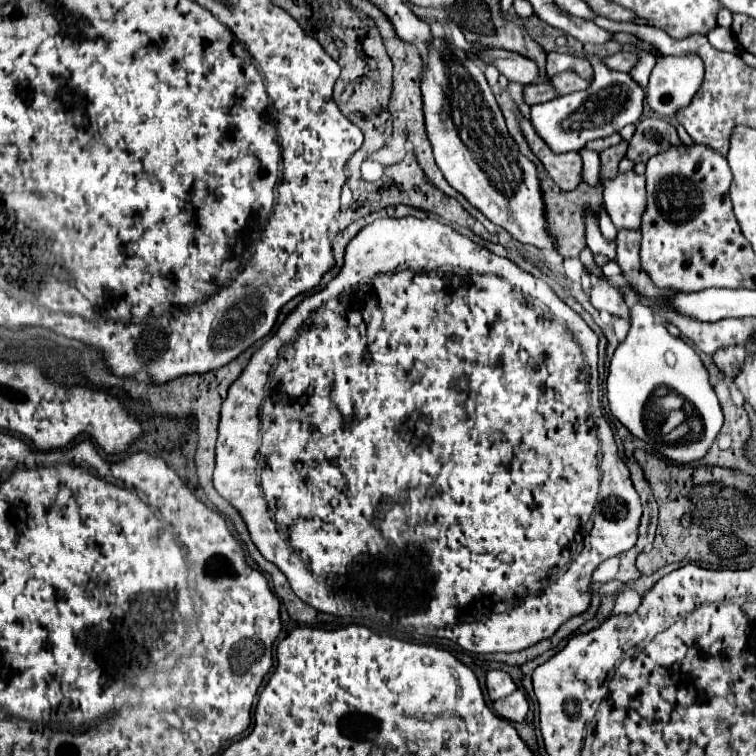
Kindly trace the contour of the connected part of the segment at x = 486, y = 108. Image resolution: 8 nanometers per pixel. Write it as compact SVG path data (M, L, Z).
M433 45L427 49L427 71L423 75L423 111L427 135L433 145L435 163L443 171L451 187L455 187L473 207L477 207L491 223L507 229L517 241L529 243L535 247L555 249L545 235L545 219L541 215L541 189L535 165L521 153L515 139L509 135L505 117L497 105L497 99L487 85L483 69L453 45L445 45L443 51L437 51Z

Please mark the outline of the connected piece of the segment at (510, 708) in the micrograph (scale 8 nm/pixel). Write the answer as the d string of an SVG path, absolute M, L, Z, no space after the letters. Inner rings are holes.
M515 691L513 695L509 695L509 697L501 699L501 701L495 701L493 707L495 707L497 715L501 715L503 719L513 721L513 723L523 721L527 717L527 713L529 713L527 699L525 699L525 695L521 691Z

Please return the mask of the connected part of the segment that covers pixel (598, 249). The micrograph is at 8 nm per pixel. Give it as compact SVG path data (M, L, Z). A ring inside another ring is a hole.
M585 207L585 223L587 223L587 247L597 253L597 255L605 255L609 259L615 257L615 243L609 243L603 239L599 227L597 227L597 219L589 207Z

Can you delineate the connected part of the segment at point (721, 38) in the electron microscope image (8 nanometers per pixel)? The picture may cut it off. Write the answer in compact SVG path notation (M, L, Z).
M715 27L715 29L707 35L707 39L709 39L709 43L711 43L715 49L733 51L733 53L739 51L739 43L737 43L737 39L731 35L731 29Z

